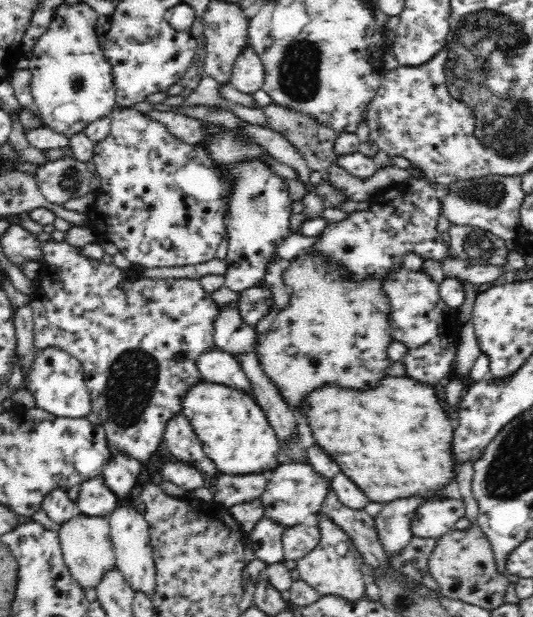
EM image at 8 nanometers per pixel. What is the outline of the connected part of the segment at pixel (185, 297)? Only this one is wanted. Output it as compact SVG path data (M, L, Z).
M49 239L40 244L41 269L33 280L34 292L30 295L34 310L34 346L37 349L59 347L81 363L92 411L101 419L108 442L121 454L140 463L147 462L159 449L167 422L180 414L181 397L191 386L205 381L197 362L201 354L216 349L214 328L221 307L211 297L212 293L200 285L199 279L141 278L133 269L121 270L85 257L80 249L65 240Z

